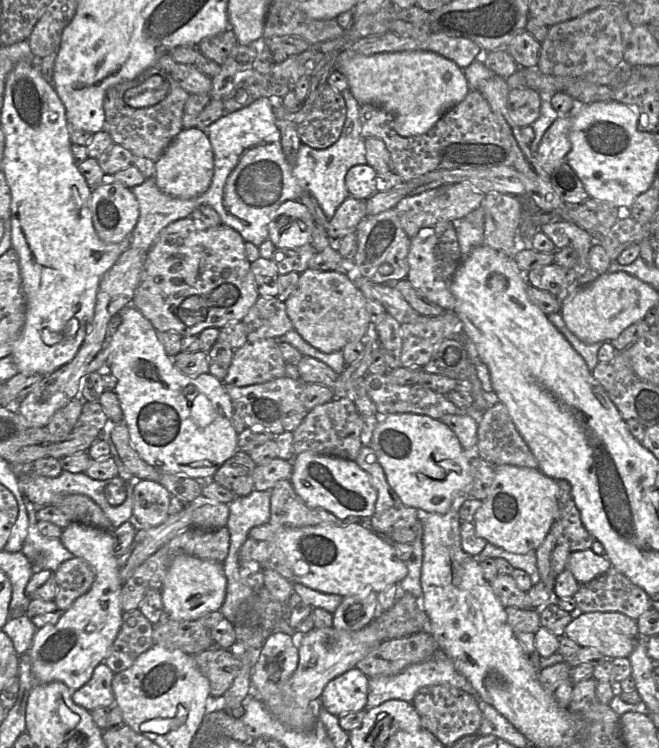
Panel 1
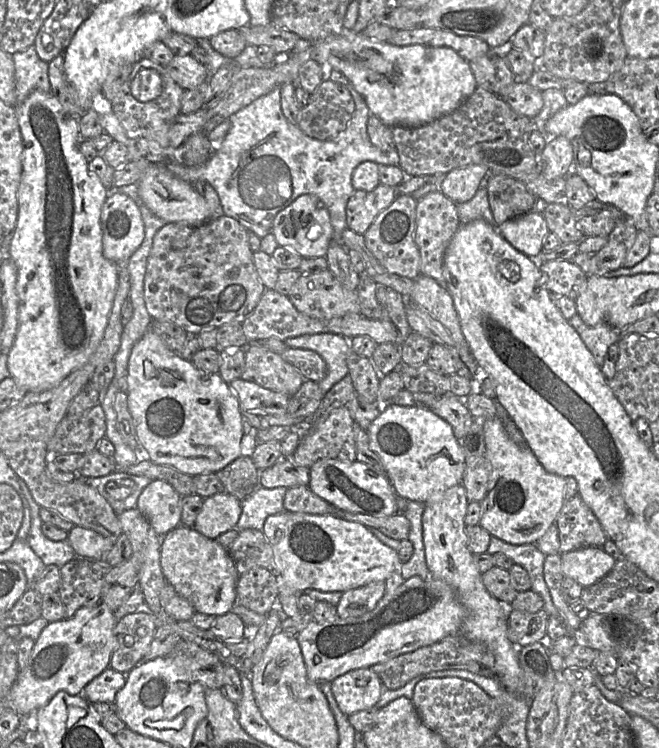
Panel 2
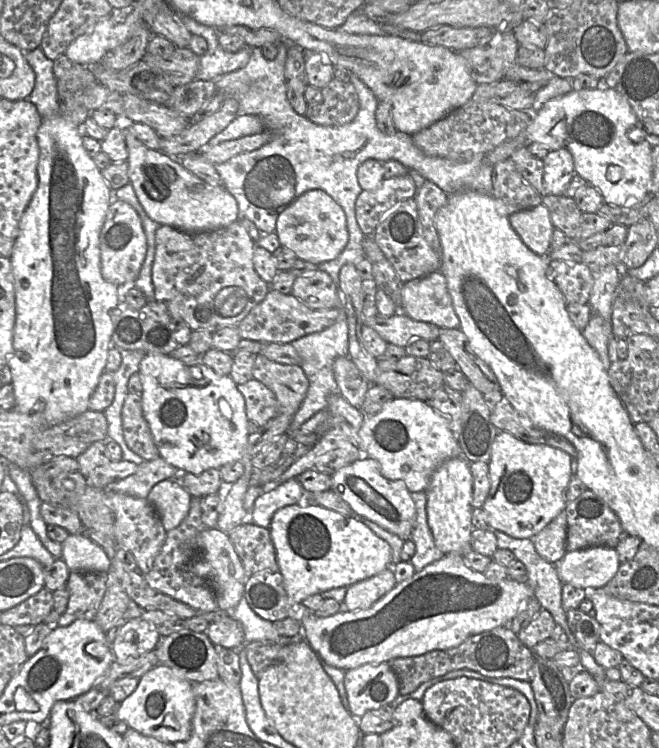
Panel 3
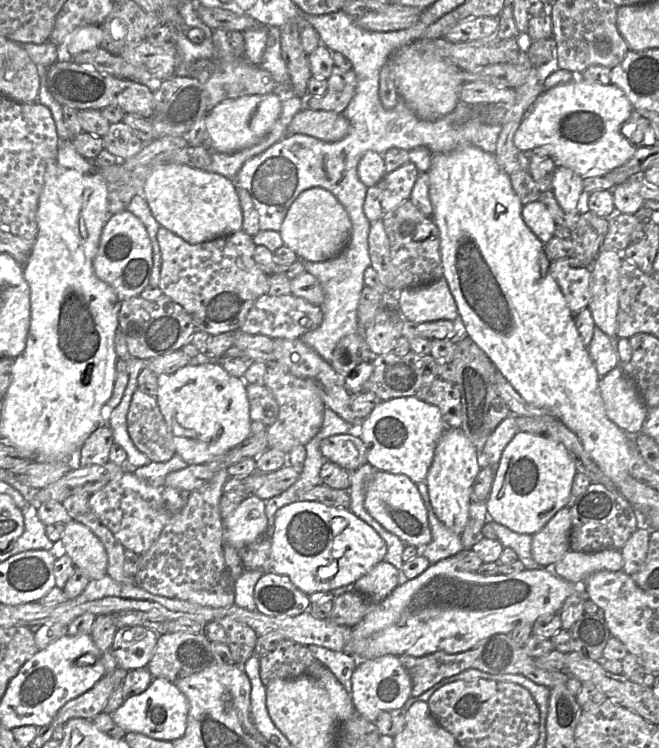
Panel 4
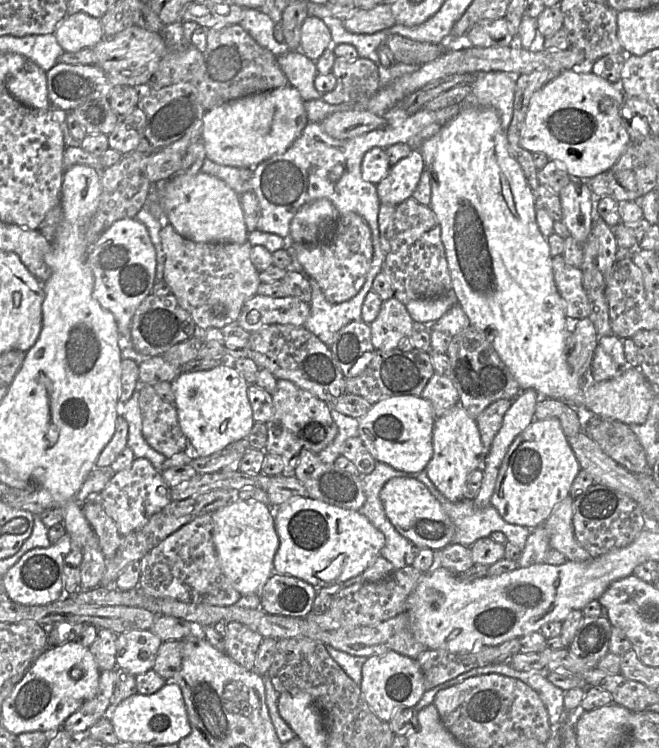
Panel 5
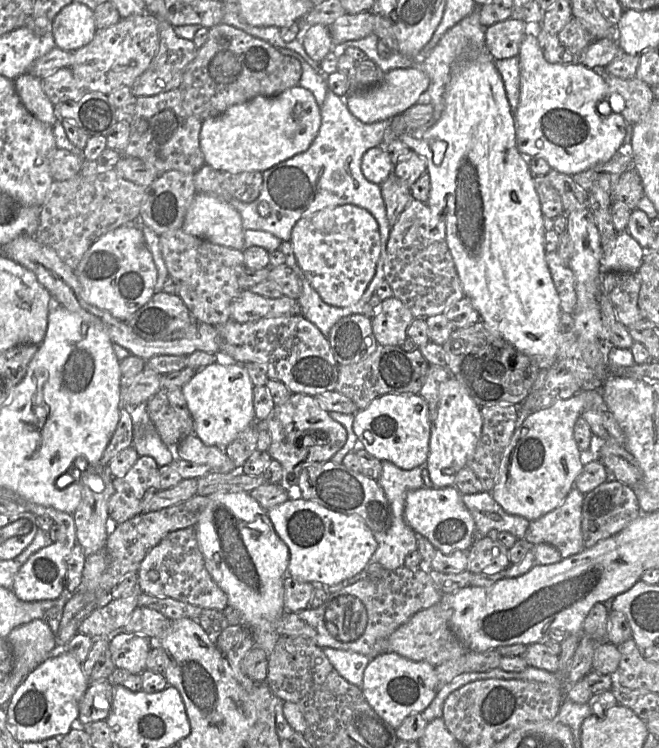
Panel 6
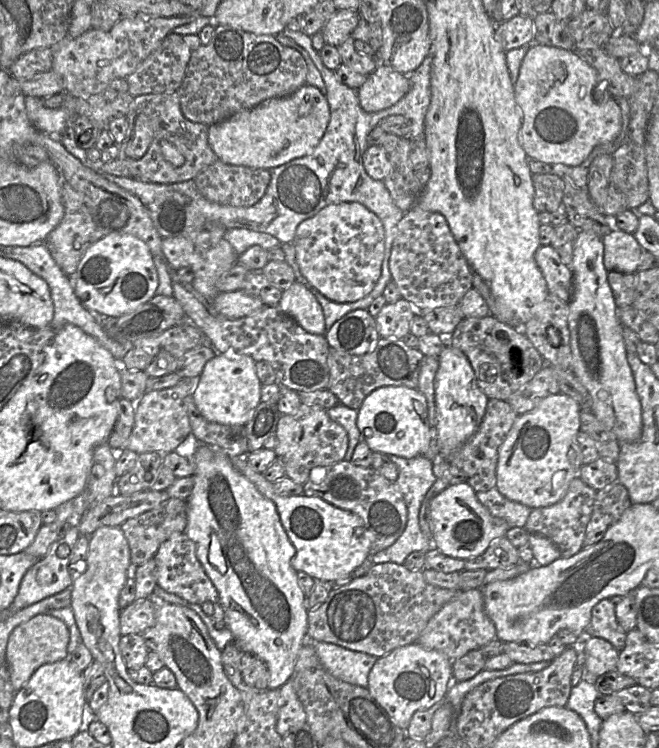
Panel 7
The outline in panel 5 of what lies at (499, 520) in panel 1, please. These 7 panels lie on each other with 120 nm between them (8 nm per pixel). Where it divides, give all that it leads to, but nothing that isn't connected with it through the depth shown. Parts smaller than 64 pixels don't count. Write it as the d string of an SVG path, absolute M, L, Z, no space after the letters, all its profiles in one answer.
M557 418L534 420L509 447L490 503L508 523L529 529L543 525L569 495L581 468Z

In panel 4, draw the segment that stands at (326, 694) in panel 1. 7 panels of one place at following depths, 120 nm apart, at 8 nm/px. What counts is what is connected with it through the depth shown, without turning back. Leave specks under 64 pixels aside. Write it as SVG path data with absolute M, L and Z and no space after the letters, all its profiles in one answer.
M395 655L359 661L352 673L351 683L351 699L355 710L373 723L380 713L401 708L411 697L411 677Z

